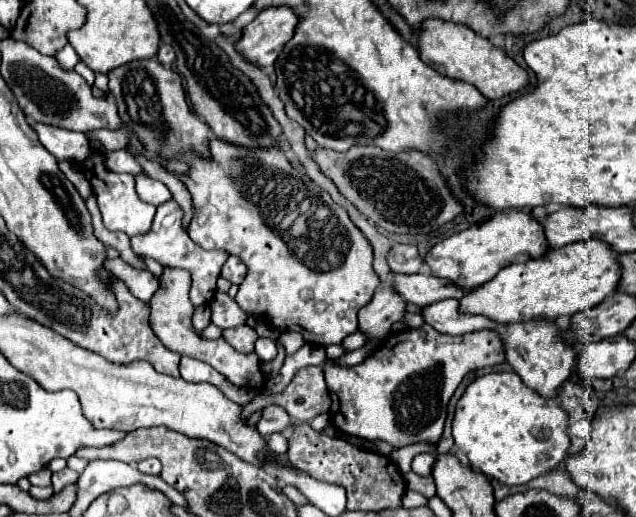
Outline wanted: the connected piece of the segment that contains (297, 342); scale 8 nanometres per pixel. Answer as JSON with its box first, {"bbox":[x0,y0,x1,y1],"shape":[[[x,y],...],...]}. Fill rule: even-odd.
{"bbox":[278,332,305,355],"shape":[[[297,332],[281,333],[278,340],[284,346],[286,355],[296,352],[305,344],[302,335]]]}

